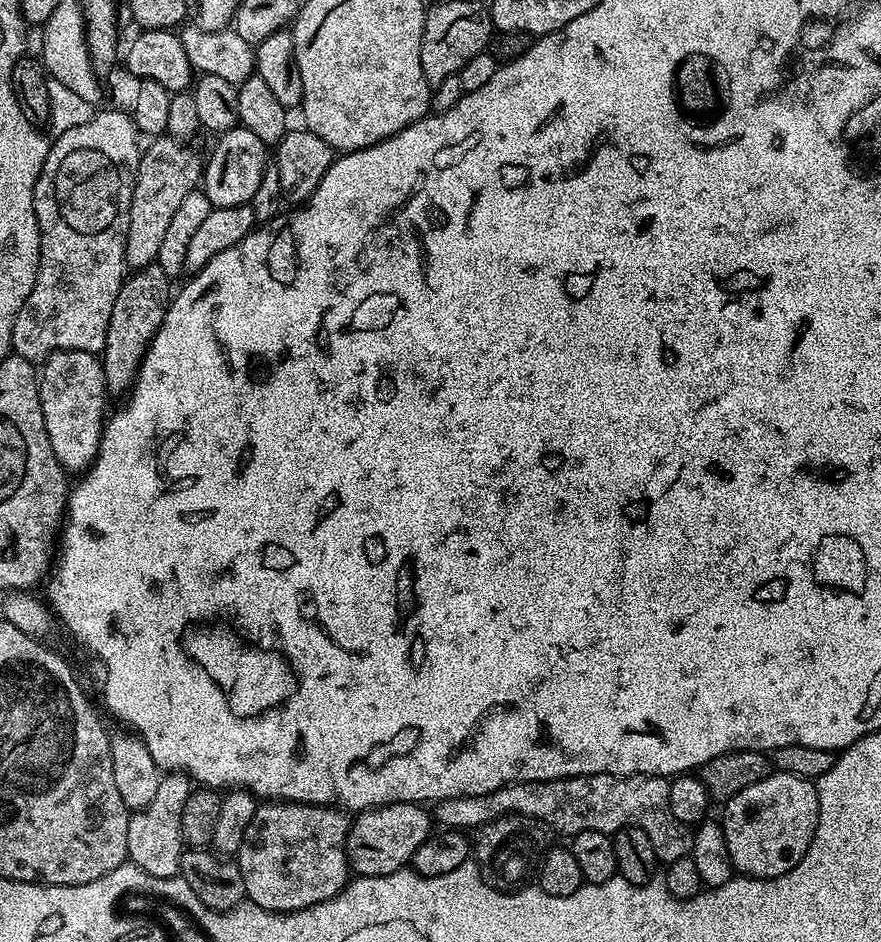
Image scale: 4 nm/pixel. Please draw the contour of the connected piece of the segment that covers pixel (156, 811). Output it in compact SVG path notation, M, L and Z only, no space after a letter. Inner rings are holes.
M169 771L161 775L158 791L154 793L150 806L129 815L126 830L128 860L137 864L146 874L154 878L170 878L179 873L180 856L186 849L182 838L182 809L193 790L193 781L183 771Z

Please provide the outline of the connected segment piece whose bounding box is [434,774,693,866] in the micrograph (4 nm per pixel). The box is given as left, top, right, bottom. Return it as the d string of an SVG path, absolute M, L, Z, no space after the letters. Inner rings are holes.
M594 774L593 776L568 776L565 780L535 780L534 782L507 784L505 788L494 790L490 794L463 796L439 801L435 805L434 816L448 830L479 830L483 824L494 822L500 816L529 816L541 820L553 833L565 832L568 838L577 836L586 830L598 830L615 834L620 828L641 828L646 830L650 842L654 842L654 854L661 865L667 866L692 851L691 827L680 824L670 814L668 780L662 776L611 776Z

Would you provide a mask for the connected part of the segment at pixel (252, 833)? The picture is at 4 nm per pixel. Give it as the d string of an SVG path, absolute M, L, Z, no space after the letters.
M293 800L261 803L250 826L246 826L246 838L242 838L242 846L234 857L245 883L245 897L271 912L297 912L334 899L350 879L346 845L352 822L353 817L339 806L299 804Z

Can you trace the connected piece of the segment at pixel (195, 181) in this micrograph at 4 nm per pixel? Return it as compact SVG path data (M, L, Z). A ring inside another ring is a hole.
M171 134L157 136L143 149L140 165L134 169L132 197L130 198L130 222L126 234L125 265L135 270L156 263L162 237L170 227L178 205L186 194L197 191L202 180L202 156L187 148L183 139Z

